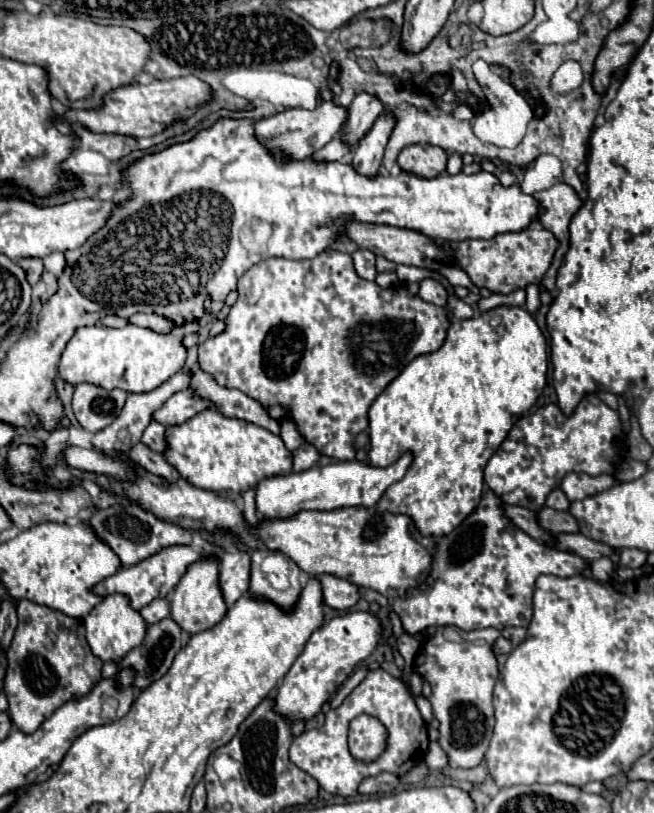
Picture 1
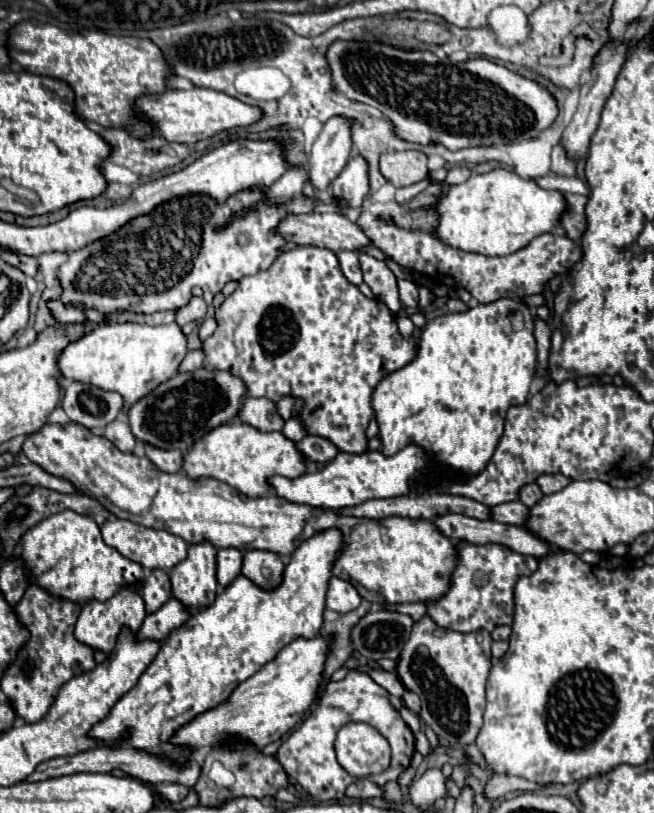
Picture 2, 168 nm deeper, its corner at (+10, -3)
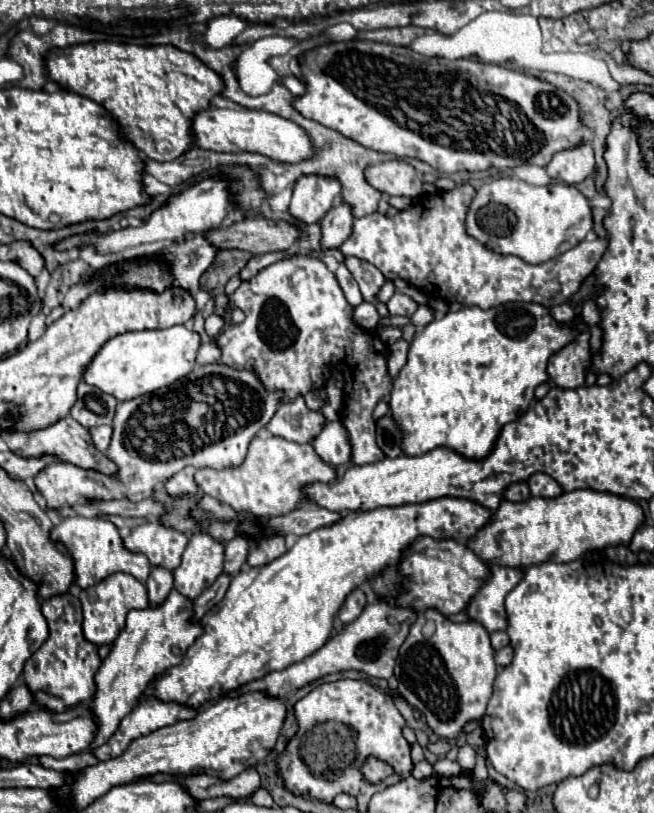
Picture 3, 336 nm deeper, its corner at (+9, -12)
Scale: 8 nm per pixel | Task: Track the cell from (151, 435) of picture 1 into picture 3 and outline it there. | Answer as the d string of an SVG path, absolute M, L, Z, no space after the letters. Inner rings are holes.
M186 466L184 470L180 470L176 476L172 476L172 478L164 484L166 492L168 492L172 498L186 496L186 494L198 496L198 494L200 494L200 488L198 488L198 484L194 482L194 472L196 472L194 466Z

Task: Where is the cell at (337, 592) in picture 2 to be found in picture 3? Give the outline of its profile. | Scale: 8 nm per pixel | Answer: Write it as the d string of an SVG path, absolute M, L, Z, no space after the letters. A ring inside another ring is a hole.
M356 588L356 590L346 598L346 602L342 604L338 618L340 618L344 624L348 624L348 622L352 622L352 620L356 620L356 618L360 616L360 612L364 610L364 606L366 606L366 596L364 596L364 592L362 592L360 588Z

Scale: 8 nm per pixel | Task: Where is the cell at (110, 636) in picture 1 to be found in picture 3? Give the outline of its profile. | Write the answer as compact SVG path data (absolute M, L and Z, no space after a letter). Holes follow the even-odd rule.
M116 572L108 578L104 578L102 582L80 590L78 598L80 598L82 610L84 610L84 636L86 636L86 640L90 640L92 644L98 644L98 646L110 644L118 638L118 632L122 632L122 628L124 628L126 614L132 608L148 608L146 586L126 572Z

